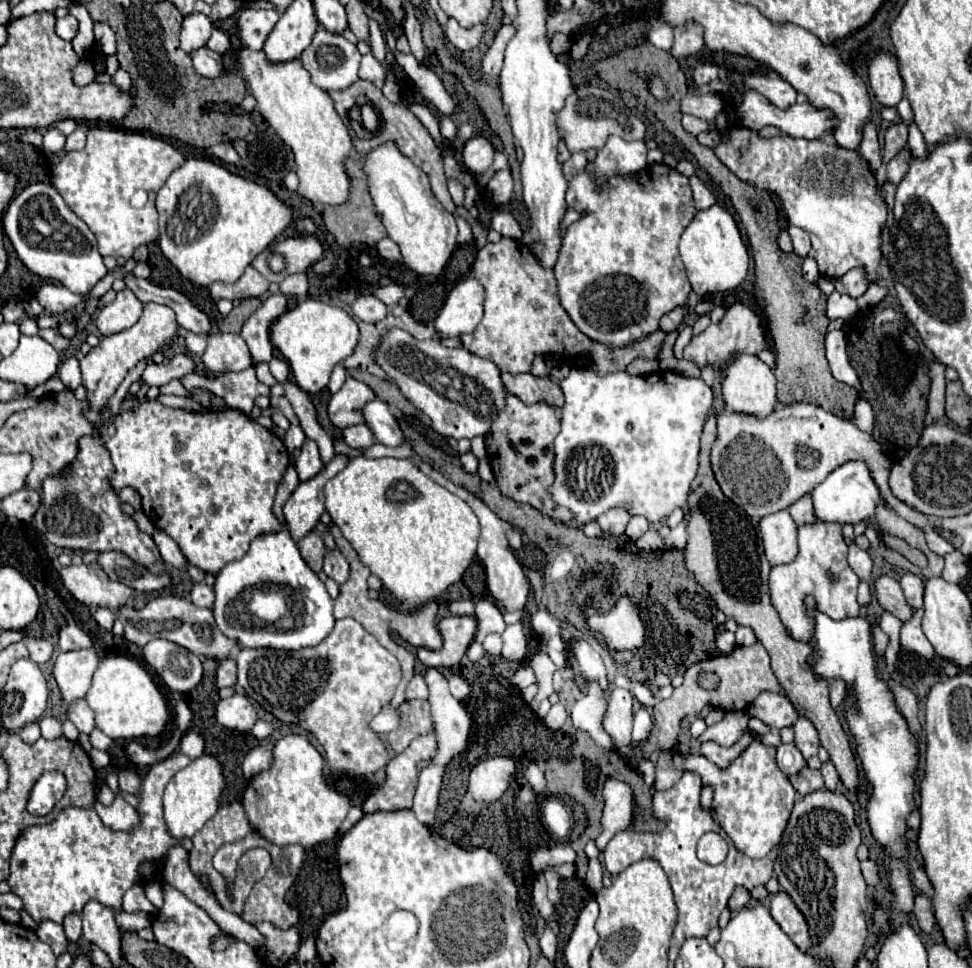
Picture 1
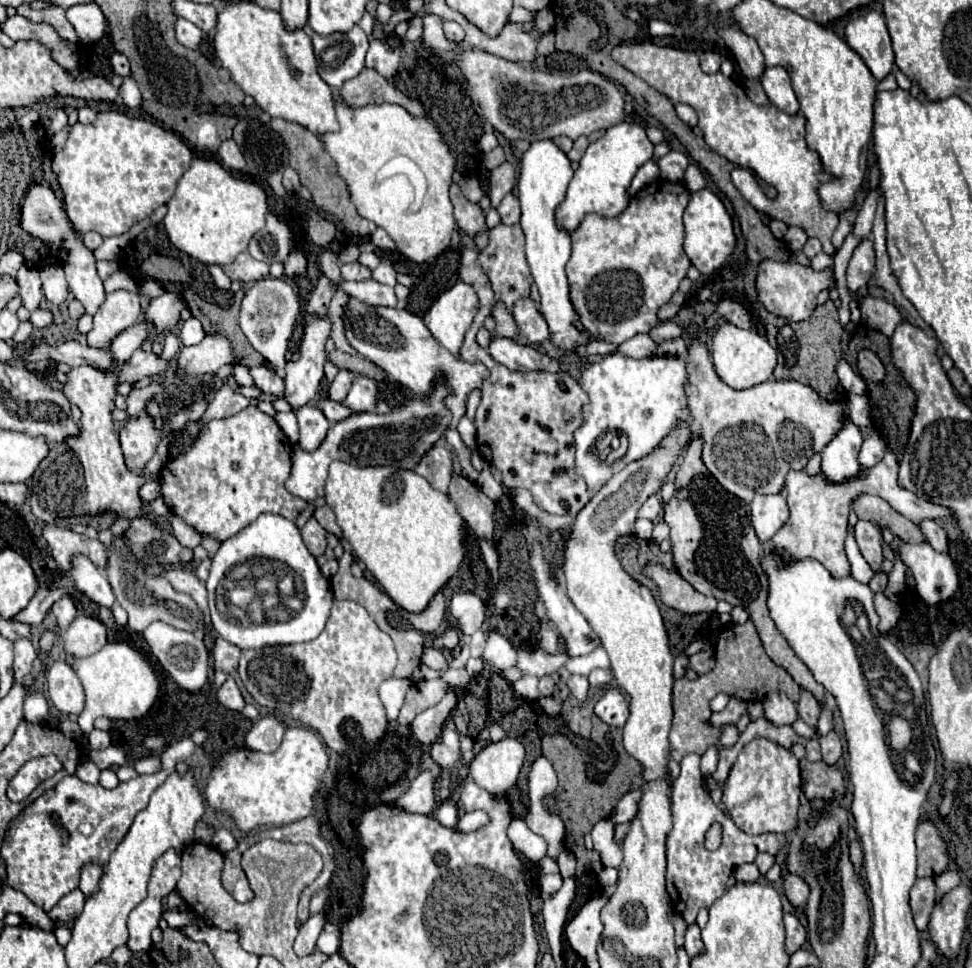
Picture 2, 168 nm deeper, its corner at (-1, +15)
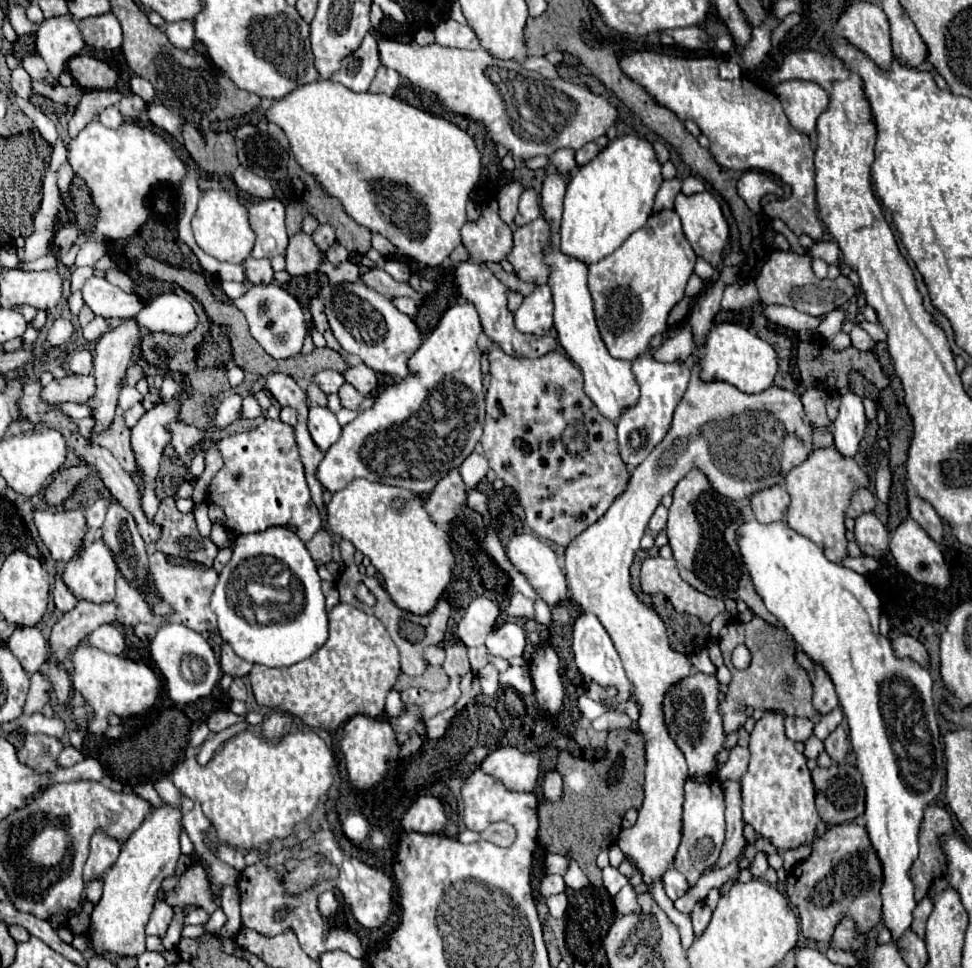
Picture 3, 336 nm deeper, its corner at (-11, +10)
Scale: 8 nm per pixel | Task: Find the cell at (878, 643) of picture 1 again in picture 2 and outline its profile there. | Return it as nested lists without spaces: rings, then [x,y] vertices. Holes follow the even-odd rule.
[[[878,592],[874,596],[874,604],[876,604],[876,612],[880,616],[878,628],[880,628],[880,632],[888,632],[900,618],[900,606],[896,602],[888,600],[882,592]]]

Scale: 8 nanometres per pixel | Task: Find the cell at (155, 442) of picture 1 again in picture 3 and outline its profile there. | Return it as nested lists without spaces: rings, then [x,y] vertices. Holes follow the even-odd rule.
[[[266,419],[256,429],[240,431],[234,435],[228,435],[220,441],[220,453],[224,459],[224,467],[212,477],[208,489],[206,489],[206,501],[208,505],[218,505],[224,511],[226,529],[236,535],[244,533],[256,533],[264,531],[272,525],[284,525],[284,527],[296,527],[298,537],[306,543],[312,539],[312,535],[322,527],[320,513],[316,505],[312,503],[306,479],[304,479],[304,467],[298,455],[294,429],[282,421]]]

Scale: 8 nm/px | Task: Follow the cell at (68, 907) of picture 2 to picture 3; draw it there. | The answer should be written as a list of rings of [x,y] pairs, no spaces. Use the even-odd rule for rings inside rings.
[[[102,879],[86,883],[86,889],[84,891],[86,891],[86,899],[96,905],[96,901],[100,901],[100,897],[102,897]]]

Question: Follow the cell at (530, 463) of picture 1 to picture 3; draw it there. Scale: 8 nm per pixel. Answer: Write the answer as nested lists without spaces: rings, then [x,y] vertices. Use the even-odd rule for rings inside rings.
[[[492,347],[492,349],[486,351],[486,355],[488,355],[488,361],[490,361],[490,385],[488,385],[488,391],[486,391],[486,417],[484,417],[484,425],[482,425],[484,433],[482,433],[482,439],[480,439],[480,443],[484,447],[484,455],[486,455],[488,463],[490,463],[490,467],[496,471],[496,475],[508,487],[512,487],[512,489],[518,491],[518,501],[526,509],[526,519],[528,519],[530,529],[534,533],[542,533],[544,539],[548,539],[548,541],[552,541],[556,545],[566,547],[572,537],[576,537],[578,533],[582,533],[588,525],[592,525],[594,521],[598,521],[606,513],[606,509],[610,507],[610,503],[624,491],[624,485],[628,483],[626,467],[620,461],[620,455],[618,455],[618,449],[616,449],[616,427],[614,427],[614,423],[610,419],[606,419],[596,409],[594,401],[584,393],[584,389],[582,389],[582,381],[584,381],[582,373],[580,373],[580,369],[564,353],[556,351],[556,353],[548,353],[548,355],[540,357],[540,359],[514,359],[514,357],[504,355],[504,351],[500,347]],[[584,429],[588,431],[588,441],[586,441],[588,447],[586,447],[586,451],[580,453],[580,449],[584,449]]]

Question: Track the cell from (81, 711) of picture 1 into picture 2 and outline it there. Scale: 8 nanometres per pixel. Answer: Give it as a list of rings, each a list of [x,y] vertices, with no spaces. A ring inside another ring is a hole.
[[[56,660],[46,670],[48,696],[52,704],[64,714],[80,714],[84,708],[84,692],[72,666],[64,660]]]

